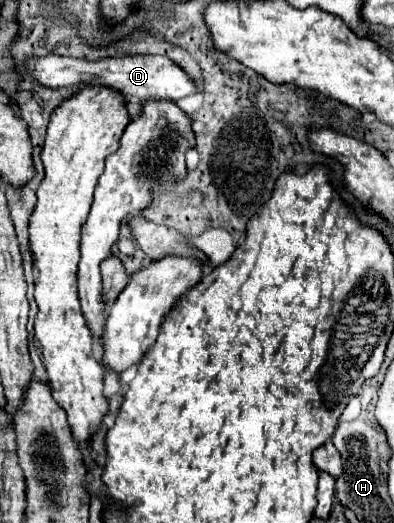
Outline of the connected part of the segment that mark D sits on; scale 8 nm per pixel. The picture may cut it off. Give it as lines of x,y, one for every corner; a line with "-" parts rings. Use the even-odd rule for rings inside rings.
121,54
113,58
101,58
97,62
63,58
63,56
43,56
43,58
31,58
29,70
33,72
35,80
41,86
51,86
51,88
63,88
63,86
77,88
81,84
101,84
123,92
127,98
139,98
139,100
147,100
151,96
181,100
185,96
197,94
197,82
167,56

